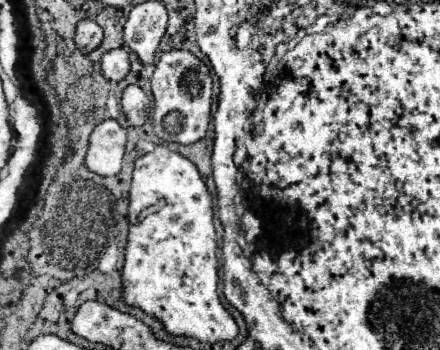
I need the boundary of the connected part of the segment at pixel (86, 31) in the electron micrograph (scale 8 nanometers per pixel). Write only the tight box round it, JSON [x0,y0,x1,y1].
[76,20,104,54]

